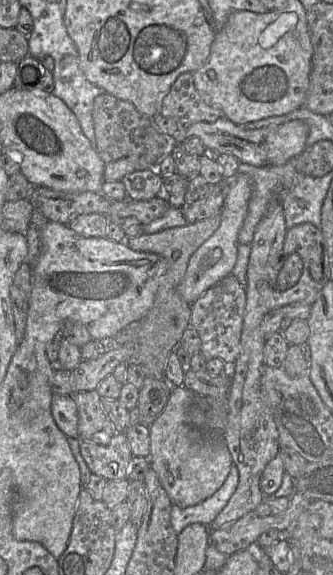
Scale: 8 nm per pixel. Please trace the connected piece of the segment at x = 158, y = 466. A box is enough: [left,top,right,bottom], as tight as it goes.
[149,387,233,505]

